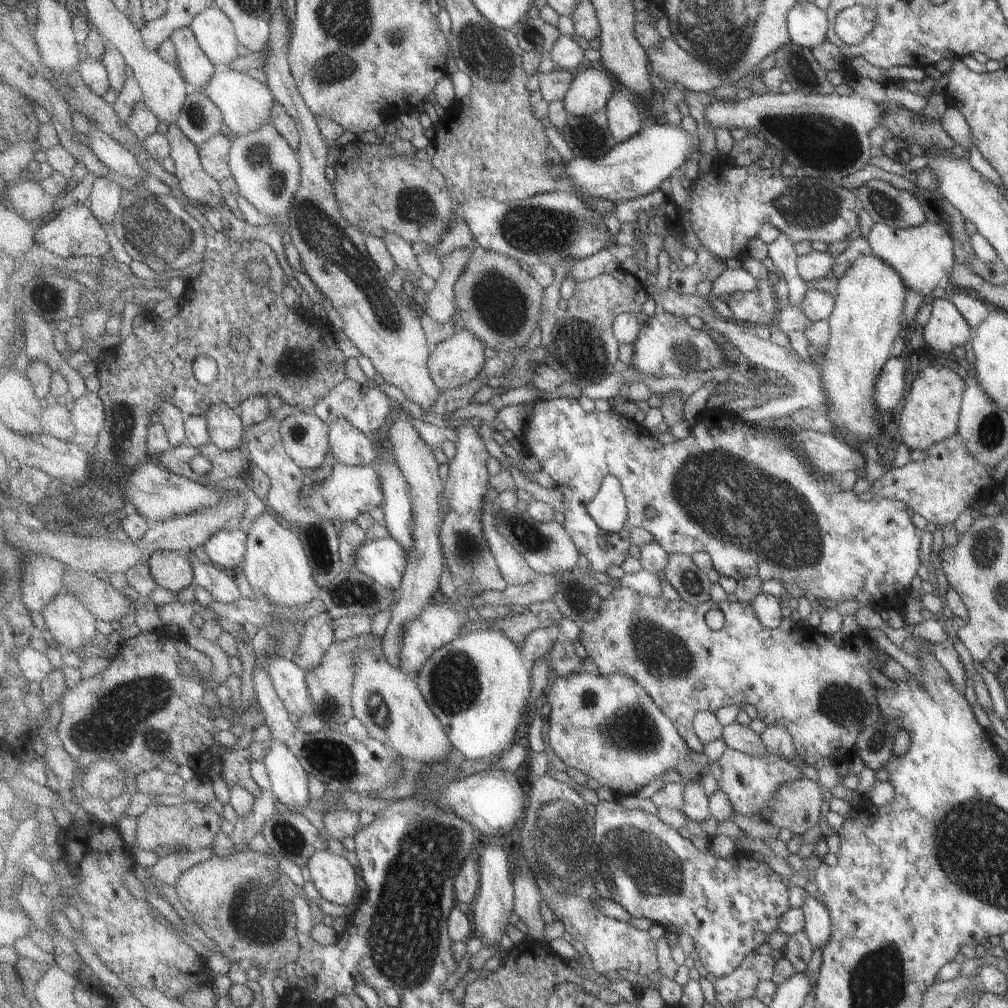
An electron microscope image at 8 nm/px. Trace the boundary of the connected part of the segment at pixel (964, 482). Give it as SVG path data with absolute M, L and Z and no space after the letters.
M956 434L932 444L924 451L927 451L927 457L921 462L910 460L902 467L888 468L873 483L874 494L884 499L900 500L927 523L933 522L938 527L953 522L978 489L982 489L984 495L994 496L995 486L989 482L991 470L966 453Z

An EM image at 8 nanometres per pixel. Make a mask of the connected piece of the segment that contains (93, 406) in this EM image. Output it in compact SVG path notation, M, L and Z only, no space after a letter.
M87 392L71 403L71 423L76 433L97 435L105 424L104 402L97 392Z

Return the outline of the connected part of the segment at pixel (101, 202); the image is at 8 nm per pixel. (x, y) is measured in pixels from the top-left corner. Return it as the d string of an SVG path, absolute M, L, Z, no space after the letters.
M99 177L92 186L92 191L87 200L90 209L100 222L113 224L126 190L109 178Z

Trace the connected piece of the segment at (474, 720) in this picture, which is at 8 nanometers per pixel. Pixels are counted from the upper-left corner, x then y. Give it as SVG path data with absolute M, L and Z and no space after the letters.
M479 630L459 634L434 652L420 670L416 679L421 692L463 756L475 760L503 756L513 743L520 743L517 734L531 698L531 672L521 655L505 633Z

